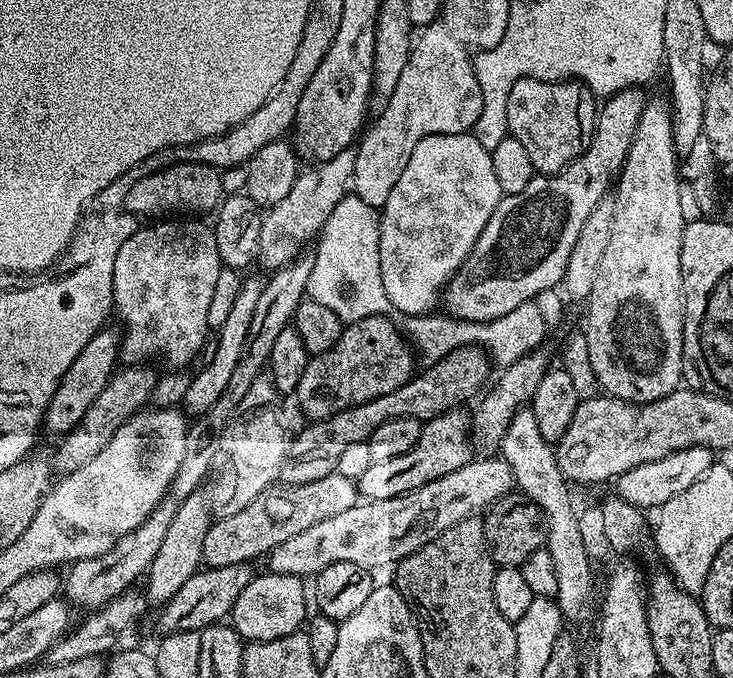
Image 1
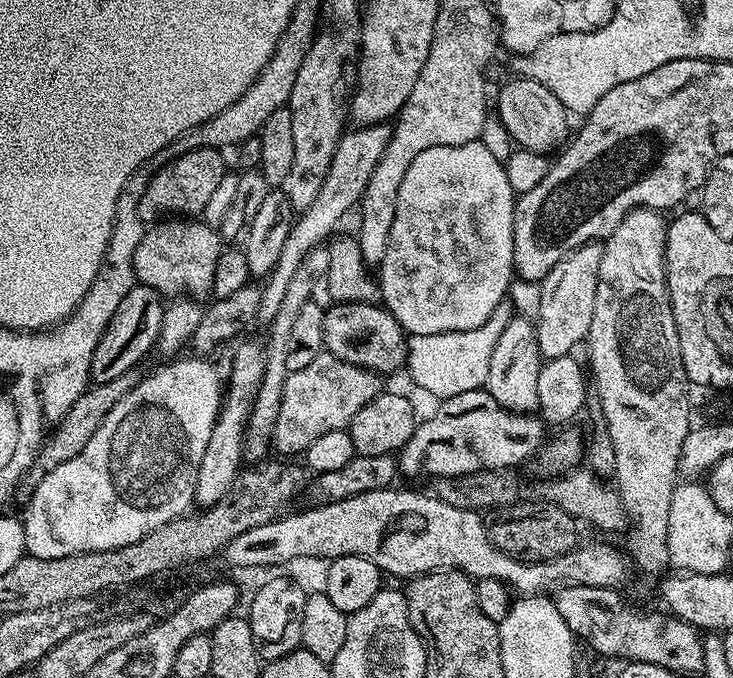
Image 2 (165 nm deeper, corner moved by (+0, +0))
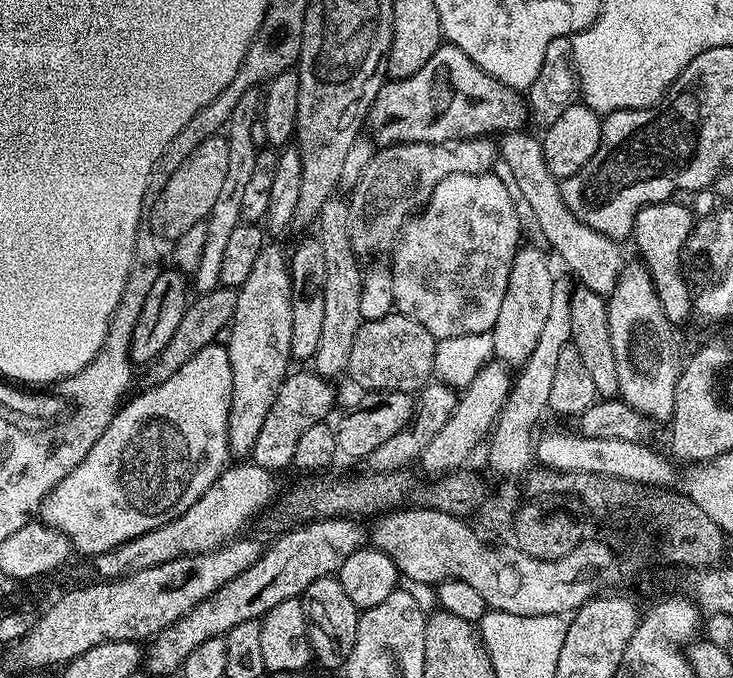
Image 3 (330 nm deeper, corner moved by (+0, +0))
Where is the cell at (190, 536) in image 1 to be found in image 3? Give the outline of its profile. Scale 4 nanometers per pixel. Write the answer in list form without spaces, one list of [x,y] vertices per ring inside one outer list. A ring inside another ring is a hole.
[[[265,243],[247,275],[238,289],[238,310],[234,310],[231,322],[231,341],[227,347],[230,354],[230,378],[232,379],[232,397],[230,398],[230,414],[228,415],[228,451],[233,457],[251,457],[254,442],[258,442],[258,434],[266,423],[266,414],[270,414],[270,406],[274,406],[274,398],[278,398],[278,390],[282,390],[282,382],[290,375],[290,274],[288,273],[289,257],[279,248],[279,243]]]

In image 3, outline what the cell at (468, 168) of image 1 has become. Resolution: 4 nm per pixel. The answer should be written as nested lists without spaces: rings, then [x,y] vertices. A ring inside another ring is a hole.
[[[495,171],[479,172],[478,174],[459,172],[442,178],[442,182],[438,182],[438,186],[434,186],[427,204],[405,221],[404,227],[400,229],[400,235],[394,245],[394,251],[391,253],[393,256],[392,260],[390,259],[390,267],[394,278],[395,311],[401,312],[404,316],[414,318],[414,322],[426,326],[426,330],[430,330],[430,334],[436,337],[437,340],[458,338],[462,334],[491,332],[494,322],[498,322],[498,306],[502,306],[502,298],[506,294],[506,282],[510,278],[510,266],[516,257],[517,248],[521,247],[522,244],[520,236],[522,237],[522,229],[518,222],[518,214],[514,210],[514,202],[510,202],[510,190],[506,184],[497,178]]]

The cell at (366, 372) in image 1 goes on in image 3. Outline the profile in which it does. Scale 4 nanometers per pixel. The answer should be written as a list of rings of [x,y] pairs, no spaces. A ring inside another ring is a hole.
[[[293,371],[287,380],[282,382],[282,390],[278,390],[278,398],[274,398],[274,406],[270,406],[270,414],[266,414],[266,423],[262,425],[262,431],[258,434],[258,442],[254,442],[251,463],[279,470],[288,468],[294,458],[294,450],[298,447],[298,438],[310,430],[310,426],[323,424],[329,419],[332,412],[332,403],[336,396],[327,379],[317,376],[315,371]]]

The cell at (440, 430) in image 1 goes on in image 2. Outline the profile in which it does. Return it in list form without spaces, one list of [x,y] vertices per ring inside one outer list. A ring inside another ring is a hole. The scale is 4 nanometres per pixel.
[[[484,388],[452,395],[438,406],[425,421],[423,419],[417,423],[414,434],[398,454],[398,470],[403,477],[424,475],[435,480],[438,477],[460,477],[472,473],[510,470],[526,458],[531,459],[546,440],[546,424],[541,417],[531,413],[508,412]]]

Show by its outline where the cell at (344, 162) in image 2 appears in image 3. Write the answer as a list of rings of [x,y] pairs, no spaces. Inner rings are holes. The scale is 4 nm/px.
[[[444,42],[441,43],[438,50],[434,50],[434,54],[430,54],[430,59],[426,62],[426,66],[422,66],[422,70],[417,70],[415,74],[410,74],[410,78],[402,78],[401,80],[389,79],[380,87],[378,98],[374,98],[372,109],[368,111],[366,128],[367,131],[372,131],[370,133],[371,139],[380,146],[387,146],[389,144],[446,144],[458,140],[484,138],[492,134],[488,132],[503,134],[509,130],[520,130],[525,127],[524,123],[529,123],[529,120],[528,106],[525,97],[521,93],[514,88],[507,88],[502,82],[498,82],[493,76],[486,74],[486,70],[482,70],[470,57],[462,54],[462,50],[458,50],[458,46]]]

